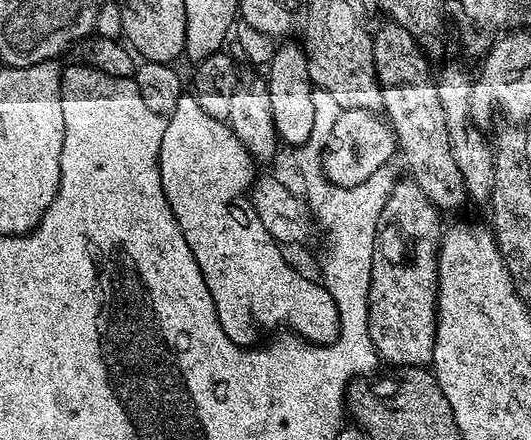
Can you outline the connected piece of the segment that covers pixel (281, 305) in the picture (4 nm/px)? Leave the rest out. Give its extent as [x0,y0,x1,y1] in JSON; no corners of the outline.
[159,93,339,348]

